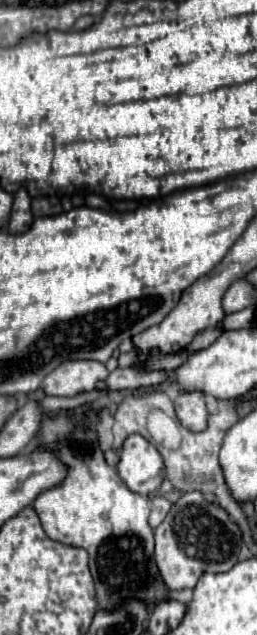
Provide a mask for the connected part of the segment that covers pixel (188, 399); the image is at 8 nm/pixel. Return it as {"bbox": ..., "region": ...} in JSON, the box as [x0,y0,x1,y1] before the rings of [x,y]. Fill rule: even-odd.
{"bbox":[175,392,207,432],"region":[[[181,392],[175,400],[175,412],[179,422],[191,430],[201,432],[207,428],[207,408],[205,408],[205,394],[201,392]]]}

